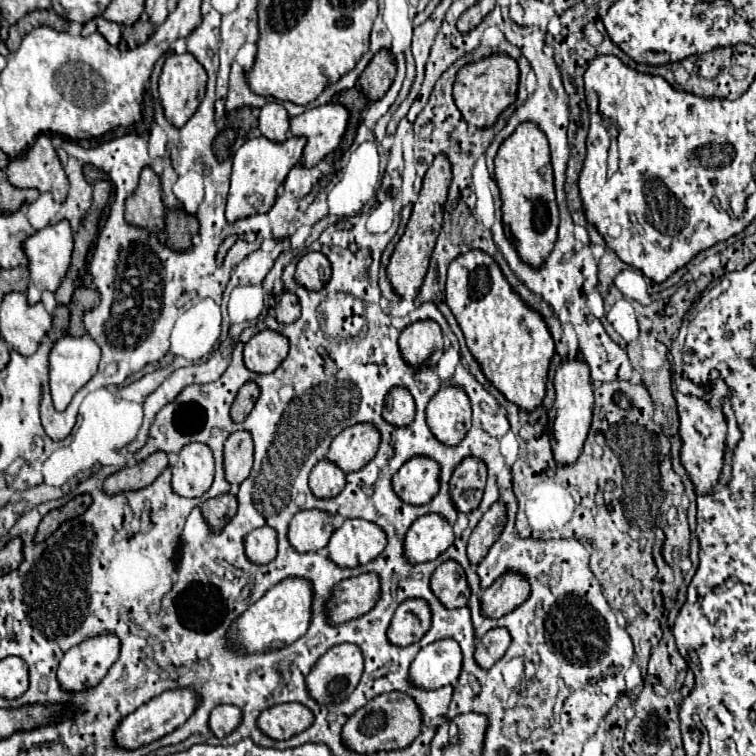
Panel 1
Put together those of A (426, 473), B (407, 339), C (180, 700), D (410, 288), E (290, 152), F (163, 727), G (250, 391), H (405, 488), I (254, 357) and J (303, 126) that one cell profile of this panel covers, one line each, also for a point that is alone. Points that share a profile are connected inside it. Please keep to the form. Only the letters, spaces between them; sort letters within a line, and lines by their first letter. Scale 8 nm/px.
A H
B
C F
D
E
G
I
J

